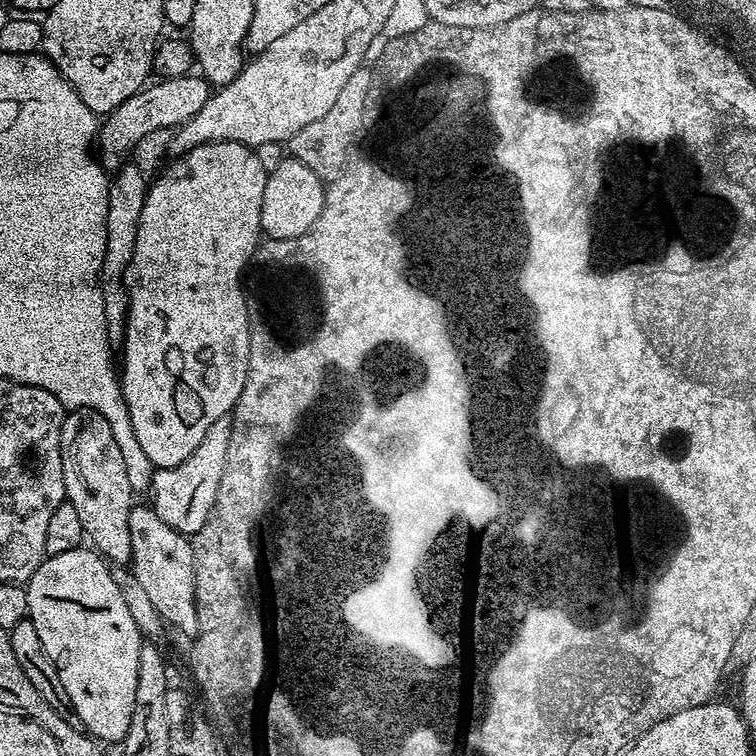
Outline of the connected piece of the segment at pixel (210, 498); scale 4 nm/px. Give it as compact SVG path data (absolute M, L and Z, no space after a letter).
M231 415L218 418L218 422L206 430L206 438L198 442L198 450L194 450L186 462L173 468L161 468L155 473L150 489L150 507L156 511L158 518L162 518L162 522L166 522L166 526L185 534L194 534L204 528L220 493L220 483L228 465L231 437Z

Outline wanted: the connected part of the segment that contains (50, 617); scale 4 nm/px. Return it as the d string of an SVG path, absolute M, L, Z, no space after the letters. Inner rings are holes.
M81 546L44 559L26 581L26 587L28 619L34 622L34 630L38 630L42 650L46 650L58 670L58 678L62 678L62 686L66 694L70 694L78 718L82 718L84 731L105 745L119 745L126 738L126 730L130 730L134 690L138 690L138 654L142 637L118 590L118 582L114 582L112 568L99 552Z

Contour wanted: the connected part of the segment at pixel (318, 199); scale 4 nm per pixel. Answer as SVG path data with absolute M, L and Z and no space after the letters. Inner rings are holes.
M284 159L273 172L268 173L266 190L262 194L261 233L270 240L298 238L298 234L306 234L322 214L325 191L325 181L320 180L306 162Z

